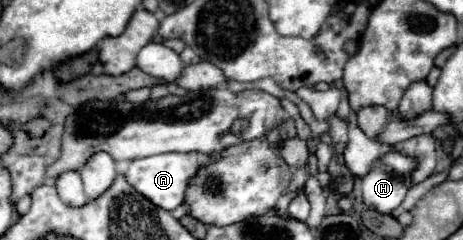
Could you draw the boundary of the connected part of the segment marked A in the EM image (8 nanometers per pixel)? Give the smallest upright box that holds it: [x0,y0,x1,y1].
[125,153,199,211]

